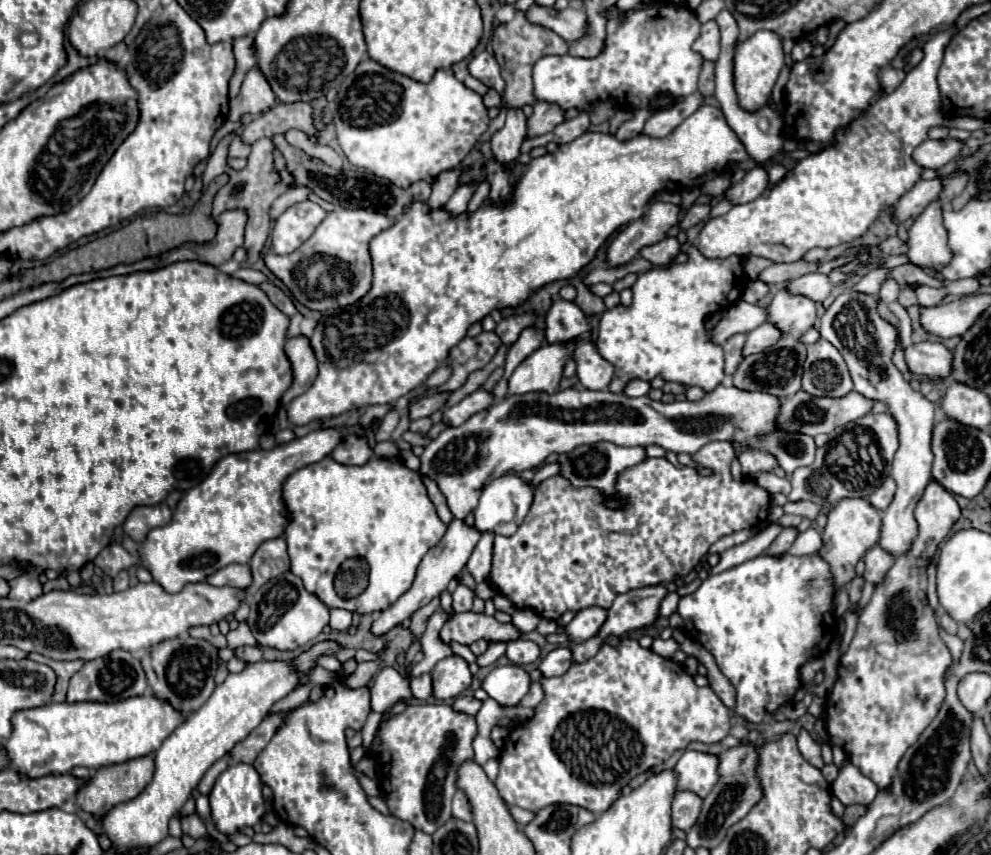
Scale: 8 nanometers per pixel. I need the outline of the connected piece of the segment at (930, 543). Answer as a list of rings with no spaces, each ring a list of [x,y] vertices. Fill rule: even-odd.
[[[930,480],[924,496],[916,506],[916,520],[918,520],[918,538],[914,540],[910,552],[906,556],[898,556],[894,566],[888,570],[882,584],[876,586],[872,600],[858,616],[858,628],[850,642],[848,652],[840,658],[838,666],[838,680],[826,698],[826,728],[836,746],[840,746],[860,768],[860,772],[870,778],[878,788],[890,786],[894,778],[898,760],[904,756],[906,748],[914,744],[914,740],[924,732],[924,728],[934,720],[942,700],[946,696],[944,690],[944,672],[952,664],[952,656],[946,644],[938,636],[938,624],[934,618],[932,608],[924,602],[926,598],[926,564],[928,558],[936,554],[938,544],[948,536],[954,522],[960,518],[960,506],[954,496],[938,482]],[[876,642],[894,642],[896,644],[896,658],[888,660],[874,650]]]

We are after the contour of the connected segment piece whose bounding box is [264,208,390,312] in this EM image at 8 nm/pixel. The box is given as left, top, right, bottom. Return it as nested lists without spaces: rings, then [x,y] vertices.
[[[336,208],[322,220],[316,232],[298,250],[286,256],[268,252],[264,254],[264,262],[304,306],[320,312],[350,306],[370,290],[372,262],[368,242],[388,226],[390,218],[380,212],[363,208]]]

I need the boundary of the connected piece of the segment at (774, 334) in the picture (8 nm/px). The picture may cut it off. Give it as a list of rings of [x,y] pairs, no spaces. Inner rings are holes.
[[[764,322],[756,330],[748,332],[748,340],[746,340],[746,346],[744,346],[744,356],[750,356],[750,354],[762,352],[762,350],[774,346],[780,340],[780,336],[782,336],[780,328],[776,328],[772,322]]]

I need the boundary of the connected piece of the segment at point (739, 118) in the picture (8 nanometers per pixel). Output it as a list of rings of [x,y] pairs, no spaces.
[[[722,10],[718,16],[716,16],[716,22],[720,26],[720,34],[722,34],[722,52],[720,52],[720,58],[716,60],[716,92],[714,96],[718,98],[720,102],[720,108],[726,116],[726,122],[730,124],[730,128],[738,134],[738,138],[742,140],[742,144],[746,146],[750,158],[758,160],[758,162],[766,162],[770,158],[774,158],[780,150],[783,148],[784,141],[784,121],[782,119],[782,112],[786,108],[786,102],[784,102],[784,84],[788,82],[790,78],[790,70],[792,66],[784,66],[782,68],[782,74],[772,90],[772,104],[766,104],[764,108],[756,110],[756,112],[746,112],[738,106],[738,98],[736,98],[736,92],[734,92],[734,64],[732,64],[732,56],[734,56],[734,46],[736,46],[736,38],[738,38],[738,24],[734,20],[734,16],[728,12],[728,10]]]

